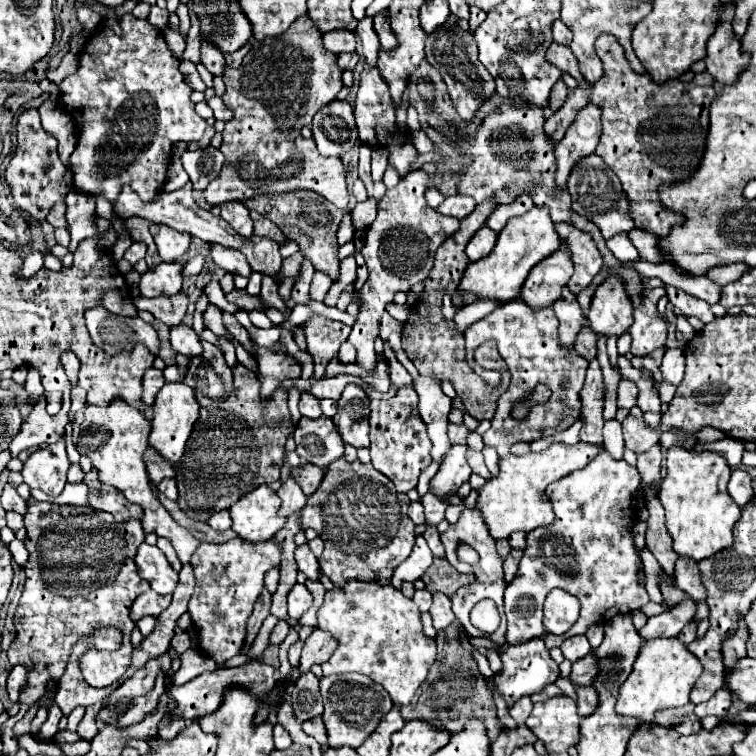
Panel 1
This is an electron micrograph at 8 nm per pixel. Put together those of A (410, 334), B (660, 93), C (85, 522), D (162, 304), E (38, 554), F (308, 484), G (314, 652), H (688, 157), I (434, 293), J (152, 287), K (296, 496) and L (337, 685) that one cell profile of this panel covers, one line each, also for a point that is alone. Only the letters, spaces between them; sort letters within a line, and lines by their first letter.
A I
B H
C E
D
F
G
J
K
L

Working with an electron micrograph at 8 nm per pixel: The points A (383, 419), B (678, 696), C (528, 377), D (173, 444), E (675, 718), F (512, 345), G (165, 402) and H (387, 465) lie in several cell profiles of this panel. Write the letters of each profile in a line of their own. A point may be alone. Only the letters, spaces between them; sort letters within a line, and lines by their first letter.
A H
B
C F
D G
E

